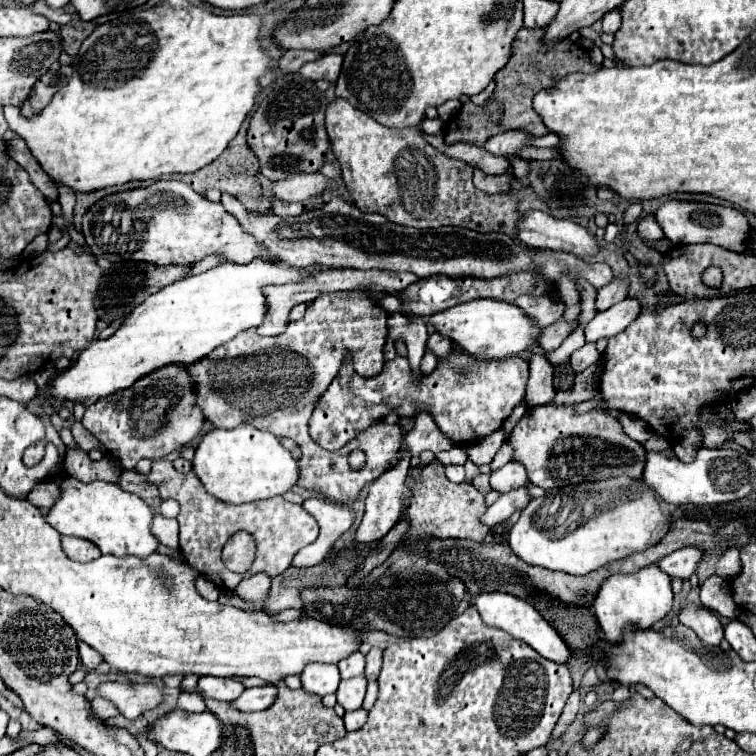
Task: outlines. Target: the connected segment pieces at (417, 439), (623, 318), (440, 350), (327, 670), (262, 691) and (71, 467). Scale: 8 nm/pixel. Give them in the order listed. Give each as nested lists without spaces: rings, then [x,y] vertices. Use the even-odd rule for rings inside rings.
[[[420,411],[416,415],[414,429],[406,435],[406,445],[410,455],[420,455],[422,451],[432,451],[432,453],[446,451],[452,447],[452,441],[442,437],[442,431],[436,427],[428,411]]]
[[[626,297],[624,301],[612,305],[610,309],[596,313],[596,317],[584,327],[586,341],[596,343],[602,337],[608,339],[608,337],[614,337],[616,333],[624,331],[638,317],[640,307],[642,307],[642,303],[638,299]]]
[[[432,333],[430,337],[428,337],[428,345],[426,345],[428,349],[432,349],[438,357],[444,357],[444,355],[448,355],[450,353],[450,339],[448,337],[444,337],[442,333]]]
[[[308,663],[304,671],[300,673],[300,681],[302,681],[304,691],[324,697],[328,693],[336,693],[338,683],[340,683],[340,673],[336,665]]]
[[[272,685],[246,689],[234,703],[230,703],[238,711],[262,711],[264,707],[270,707],[276,699],[276,689]]]
[[[68,447],[66,457],[64,457],[64,469],[70,477],[82,481],[82,483],[92,483],[92,481],[110,481],[114,483],[116,477],[122,469],[116,463],[116,459],[102,459],[102,461],[92,461],[86,451],[80,447]]]

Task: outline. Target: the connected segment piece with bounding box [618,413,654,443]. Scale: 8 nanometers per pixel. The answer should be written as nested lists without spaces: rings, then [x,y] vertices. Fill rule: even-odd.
[[[620,413],[618,421],[620,421],[622,429],[624,429],[632,439],[636,439],[636,441],[640,441],[640,443],[644,443],[646,439],[650,439],[650,437],[654,435],[652,429],[650,429],[642,419],[638,419],[638,417],[632,417],[632,415],[626,415],[626,413]]]

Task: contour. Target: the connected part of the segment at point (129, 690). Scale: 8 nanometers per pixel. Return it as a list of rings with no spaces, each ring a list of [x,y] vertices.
[[[106,681],[96,687],[96,695],[104,697],[126,719],[136,719],[148,709],[154,709],[162,701],[162,691],[154,685],[130,685],[120,681]]]

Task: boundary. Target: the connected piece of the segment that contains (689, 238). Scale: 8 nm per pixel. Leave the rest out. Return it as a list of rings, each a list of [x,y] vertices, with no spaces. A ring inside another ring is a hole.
[[[664,201],[656,213],[654,213],[658,225],[662,227],[664,235],[672,243],[714,243],[726,249],[732,249],[740,253],[740,247],[744,247],[744,235],[748,235],[748,221],[746,217],[734,209],[714,203],[702,203],[702,201]]]

